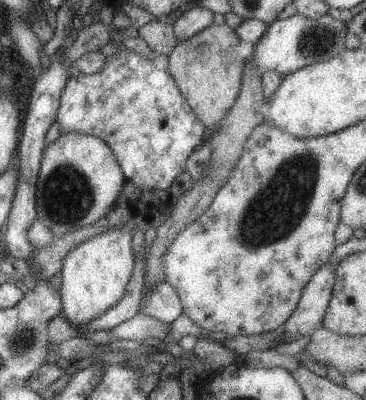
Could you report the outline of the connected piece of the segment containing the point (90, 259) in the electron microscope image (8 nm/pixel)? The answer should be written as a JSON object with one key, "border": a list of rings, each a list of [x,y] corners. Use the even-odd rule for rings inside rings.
{"border":[[[109,229],[71,249],[61,271],[62,316],[70,325],[78,329],[87,325],[95,317],[103,315],[109,307],[117,305],[127,291],[127,283],[133,275],[135,252],[133,251],[134,233],[125,229]]]}

